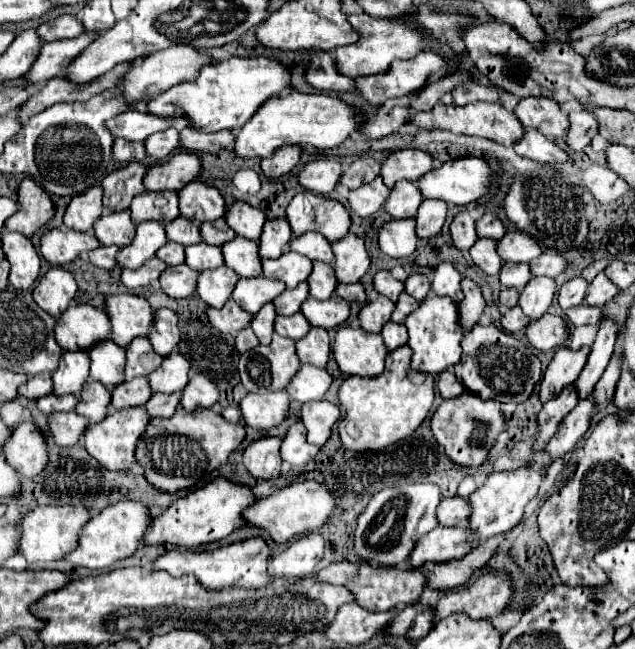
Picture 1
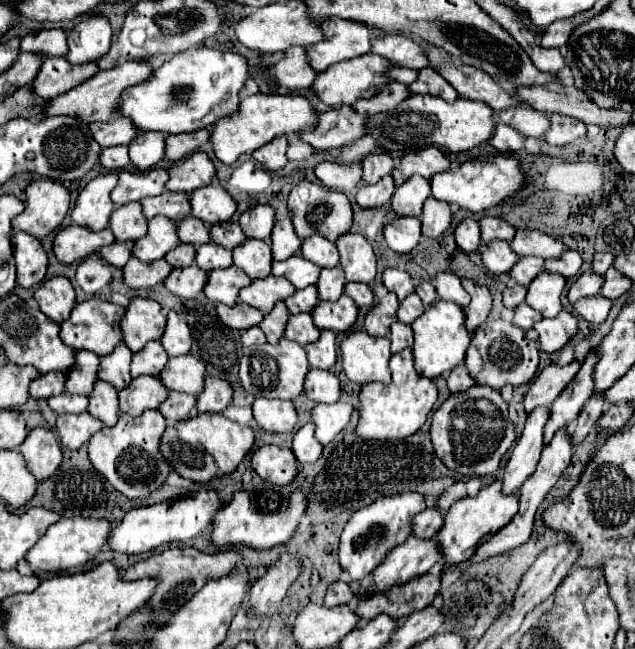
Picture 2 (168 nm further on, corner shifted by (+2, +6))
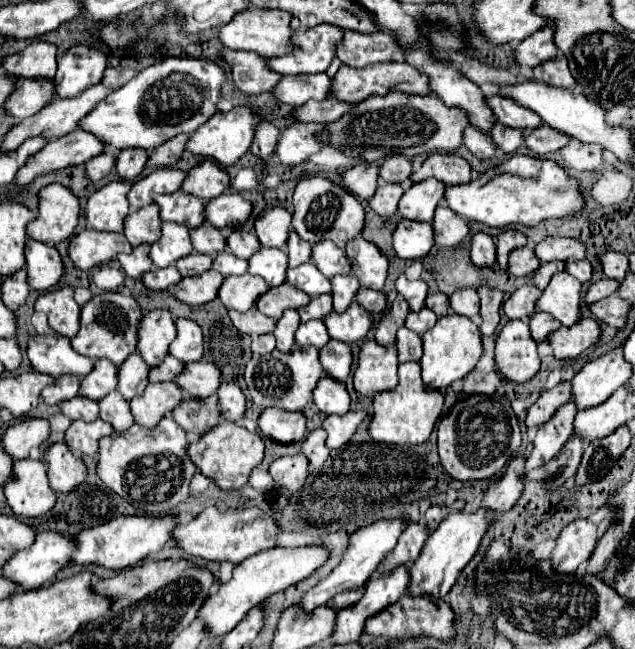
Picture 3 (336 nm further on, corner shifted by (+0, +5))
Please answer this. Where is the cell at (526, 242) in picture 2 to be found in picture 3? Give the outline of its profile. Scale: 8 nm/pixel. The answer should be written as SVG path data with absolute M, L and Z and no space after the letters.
M547 236L533 250L541 262L585 258L585 246L581 242L577 242L573 238L565 238L565 236Z

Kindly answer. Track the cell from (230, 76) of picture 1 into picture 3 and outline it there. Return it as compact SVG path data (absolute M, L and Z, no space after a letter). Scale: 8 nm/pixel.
M171 56L141 70L119 90L111 92L81 120L79 128L93 132L107 146L119 150L153 150L171 136L177 136L179 132L191 134L199 124L205 124L217 112L215 102L219 100L225 80L225 70L213 60Z

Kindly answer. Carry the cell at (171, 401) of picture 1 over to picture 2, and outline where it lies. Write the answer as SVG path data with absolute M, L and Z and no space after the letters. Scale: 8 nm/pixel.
M171 391L169 399L165 403L161 403L159 411L161 411L161 415L165 415L165 419L169 423L177 423L177 421L187 421L191 417L195 405L197 405L197 397Z

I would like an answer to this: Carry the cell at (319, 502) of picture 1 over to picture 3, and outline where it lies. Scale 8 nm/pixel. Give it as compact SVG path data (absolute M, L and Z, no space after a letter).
M209 506L189 524L177 526L173 532L173 538L187 554L191 554L195 558L215 560L215 562L229 560L229 562L239 564L245 558L249 558L261 550L269 550L269 548L277 546L279 532L281 532L279 524L269 514L261 512L259 508L219 510L217 506Z

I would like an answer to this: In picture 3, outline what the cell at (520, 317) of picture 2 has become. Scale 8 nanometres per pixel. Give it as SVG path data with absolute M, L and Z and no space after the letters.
M535 312L535 316L531 316L531 320L529 320L531 336L533 336L533 340L537 340L537 342L545 340L547 334L553 332L553 330L557 330L559 326L561 326L559 320L555 320L555 318L553 318L551 314L547 314L547 312Z

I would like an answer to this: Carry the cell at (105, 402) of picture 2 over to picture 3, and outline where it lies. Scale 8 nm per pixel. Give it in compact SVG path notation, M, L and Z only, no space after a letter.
M109 392L101 402L99 402L99 418L109 422L115 432L123 432L133 424L133 416L129 412L129 402L119 396L119 392Z

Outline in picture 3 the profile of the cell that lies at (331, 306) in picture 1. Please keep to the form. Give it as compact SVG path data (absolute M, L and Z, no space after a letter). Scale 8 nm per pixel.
M351 302L351 308L347 308L347 312L339 314L333 310L323 318L323 324L327 326L331 338L351 344L365 338L365 334L371 328L371 316L361 304Z

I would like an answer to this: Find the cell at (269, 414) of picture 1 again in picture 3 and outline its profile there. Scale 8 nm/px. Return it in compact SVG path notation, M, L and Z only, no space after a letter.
M267 408L259 416L259 430L263 436L289 444L303 440L305 416L303 412L283 412L281 408Z

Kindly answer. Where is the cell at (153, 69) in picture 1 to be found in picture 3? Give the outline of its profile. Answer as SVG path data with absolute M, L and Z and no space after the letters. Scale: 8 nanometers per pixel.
M95 84L95 86L87 88L87 92L81 92L75 98L53 100L51 104L47 104L47 108L43 108L43 112L37 112L35 116L29 116L27 120L13 126L9 130L9 134L3 138L1 148L3 150L17 150L31 136L47 136L49 140L53 140L53 138L61 138L61 136L73 132L79 126L79 120L83 120L83 116L87 116L87 112L91 112L91 108L95 108L95 104L99 104L99 100L103 100L103 96L107 96L107 92L111 92L111 88L107 88L103 84Z

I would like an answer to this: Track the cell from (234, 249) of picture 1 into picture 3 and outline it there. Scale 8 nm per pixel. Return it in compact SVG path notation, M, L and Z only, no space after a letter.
M259 248L249 260L249 274L261 276L269 286L279 286L285 282L287 254L279 248Z

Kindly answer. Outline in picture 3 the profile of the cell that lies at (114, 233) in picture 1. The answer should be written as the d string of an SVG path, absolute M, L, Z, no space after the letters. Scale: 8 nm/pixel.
M149 204L147 208L139 208L139 210L129 212L127 220L125 220L123 234L131 246L153 244L155 240L159 240L159 236L161 236L159 206Z

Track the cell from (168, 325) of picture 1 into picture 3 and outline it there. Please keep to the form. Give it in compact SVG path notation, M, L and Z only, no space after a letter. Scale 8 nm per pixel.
M177 318L175 326L177 326L177 338L171 342L169 354L181 360L183 364L201 360L201 354L203 354L201 328L193 320L187 320L187 318Z

